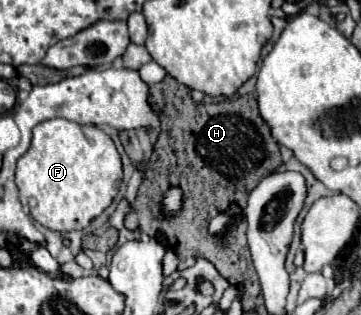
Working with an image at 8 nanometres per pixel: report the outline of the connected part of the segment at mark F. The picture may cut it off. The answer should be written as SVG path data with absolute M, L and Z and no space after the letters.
M56 117L42 121L34 127L30 149L18 159L16 185L20 201L30 209L30 215L50 231L66 233L86 229L118 195L122 183L122 161L114 141L96 125L80 125L68 119Z

